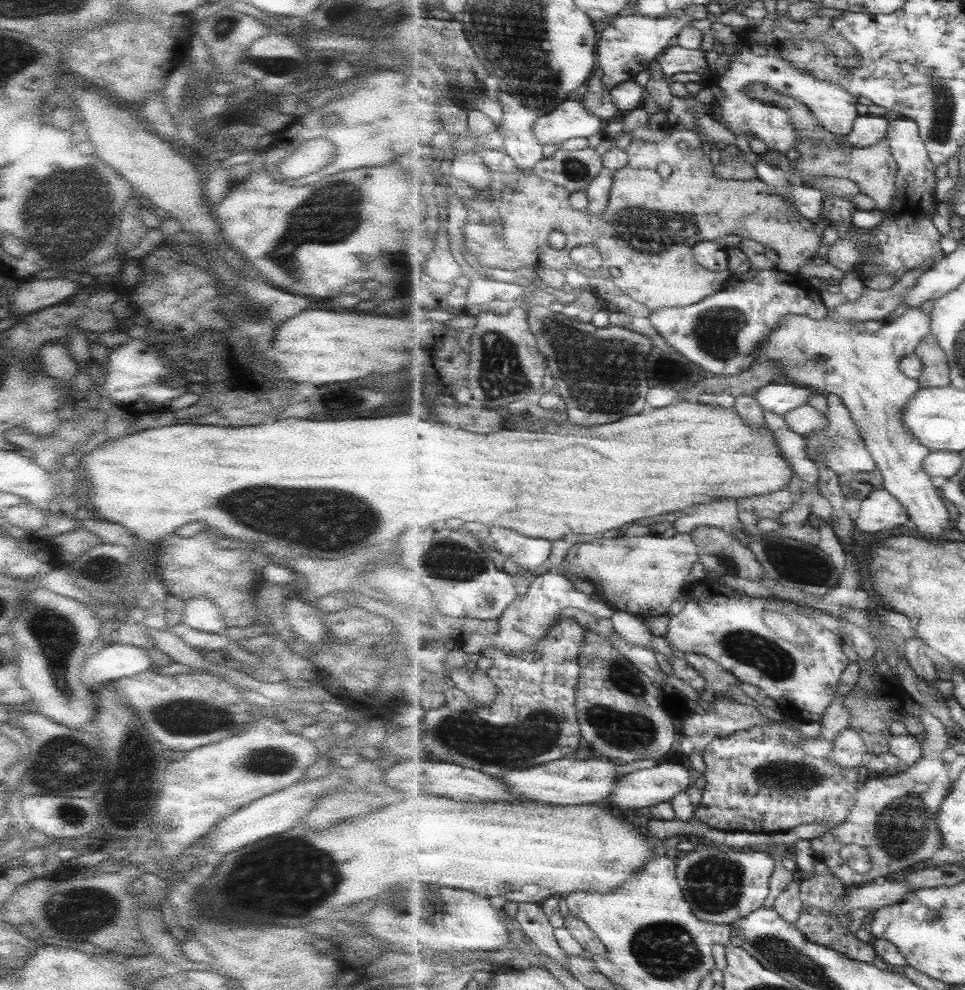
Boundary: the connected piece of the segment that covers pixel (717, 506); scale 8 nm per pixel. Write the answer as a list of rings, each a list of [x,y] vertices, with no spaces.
[[[731,499],[699,504],[691,510],[682,512],[674,521],[674,528],[681,534],[689,534],[693,529],[700,526],[726,530],[727,528],[744,530],[745,526],[737,518],[739,511],[737,501]]]

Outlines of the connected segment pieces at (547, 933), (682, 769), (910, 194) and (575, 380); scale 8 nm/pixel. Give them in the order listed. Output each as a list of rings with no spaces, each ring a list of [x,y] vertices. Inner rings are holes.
[[[520,903],[512,911],[523,932],[539,950],[557,962],[567,961],[568,955],[556,939],[555,928],[541,909],[541,903]]]
[[[669,757],[665,762],[656,764],[650,768],[637,769],[629,774],[625,774],[616,786],[614,793],[608,799],[614,810],[617,806],[627,806],[627,808],[647,808],[660,805],[663,802],[671,802],[678,794],[685,792],[691,785],[691,772],[689,764],[677,757]]]
[[[905,118],[891,120],[886,140],[898,164],[896,197],[893,199],[891,208],[882,211],[884,219],[870,229],[876,243],[866,250],[864,261],[855,271],[862,278],[871,278],[884,272],[898,280],[923,263],[937,265],[947,254],[943,253],[939,246],[941,232],[933,224],[933,216],[937,214],[939,202],[935,198],[938,180],[935,176],[936,164],[930,158],[925,140],[920,135],[920,127],[914,120]]]
[[[540,305],[528,307],[530,332],[536,337],[539,351],[545,355],[549,373],[554,378],[555,389],[567,403],[567,420],[577,426],[601,426],[623,418],[640,414],[647,406],[647,356],[653,352],[653,340],[635,330],[609,325],[597,328],[592,322],[583,323],[565,316],[562,312],[552,312],[551,308]]]

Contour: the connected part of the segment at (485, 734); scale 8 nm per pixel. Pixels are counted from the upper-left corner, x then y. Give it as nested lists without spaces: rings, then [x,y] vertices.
[[[571,617],[559,619],[543,640],[537,641],[520,655],[489,647],[482,657],[492,660],[488,675],[498,688],[498,697],[490,706],[475,706],[469,697],[450,687],[442,696],[442,701],[425,701],[425,705],[415,713],[418,726],[418,746],[423,754],[447,763],[460,763],[485,771],[495,778],[510,770],[523,770],[572,756],[579,749],[580,719],[577,716],[577,687],[580,677],[580,654],[584,645],[586,628]]]

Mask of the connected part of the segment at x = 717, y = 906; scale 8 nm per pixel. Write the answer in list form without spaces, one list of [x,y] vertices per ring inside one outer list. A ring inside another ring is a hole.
[[[701,845],[694,851],[676,856],[678,882],[685,899],[692,904],[693,914],[705,922],[724,926],[734,924],[763,906],[769,896],[769,880],[779,872],[779,868],[778,860],[767,852],[732,852],[724,847]]]

